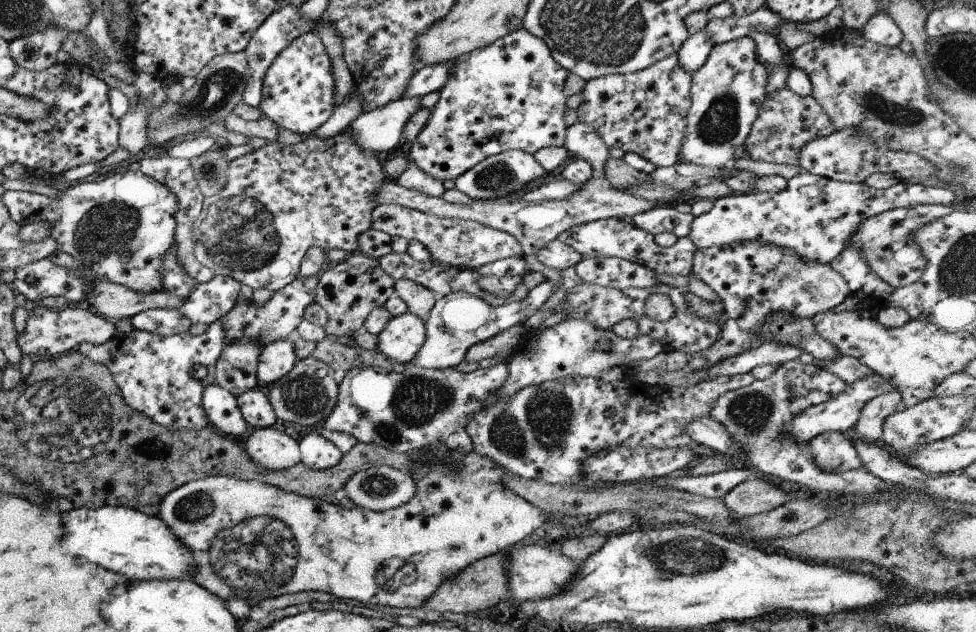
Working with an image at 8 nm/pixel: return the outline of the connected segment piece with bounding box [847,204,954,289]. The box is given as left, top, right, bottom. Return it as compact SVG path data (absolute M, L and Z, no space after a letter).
M928 204L908 208L898 207L868 216L868 219L860 222L860 226L856 228L856 234L848 240L847 246L860 248L868 268L880 280L884 280L889 287L895 289L914 284L924 274L926 259L922 254L922 248L916 243L916 240L912 240L912 234L953 210L953 207L949 205Z

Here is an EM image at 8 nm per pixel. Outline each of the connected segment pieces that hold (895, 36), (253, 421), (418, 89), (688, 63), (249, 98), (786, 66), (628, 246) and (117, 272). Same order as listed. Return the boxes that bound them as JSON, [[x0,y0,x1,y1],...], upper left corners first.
[[860,10,904,48],[237,389,276,430],[402,60,456,99],[677,29,714,74],[243,6,316,107],[750,30,792,92],[557,217,697,276],[1,169,179,294]]

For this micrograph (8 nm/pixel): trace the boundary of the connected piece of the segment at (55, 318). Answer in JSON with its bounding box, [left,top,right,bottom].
[16,306,118,358]

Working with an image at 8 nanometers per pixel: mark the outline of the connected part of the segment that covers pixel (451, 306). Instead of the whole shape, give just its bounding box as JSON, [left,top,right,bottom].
[413,280,560,369]

